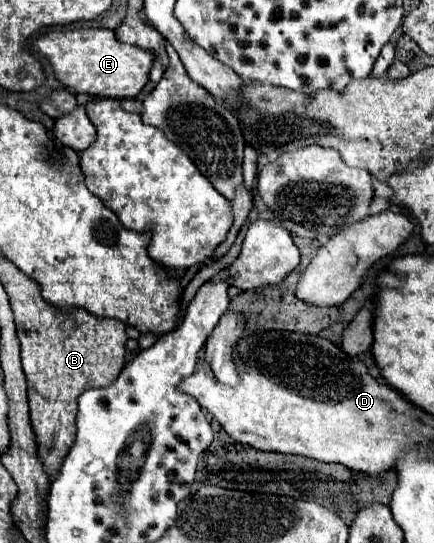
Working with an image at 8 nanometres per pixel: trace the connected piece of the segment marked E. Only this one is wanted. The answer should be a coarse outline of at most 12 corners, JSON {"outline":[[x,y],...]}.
{"outline":[[112,29],[50,31],[34,49],[58,81],[130,99],[154,55]]}

